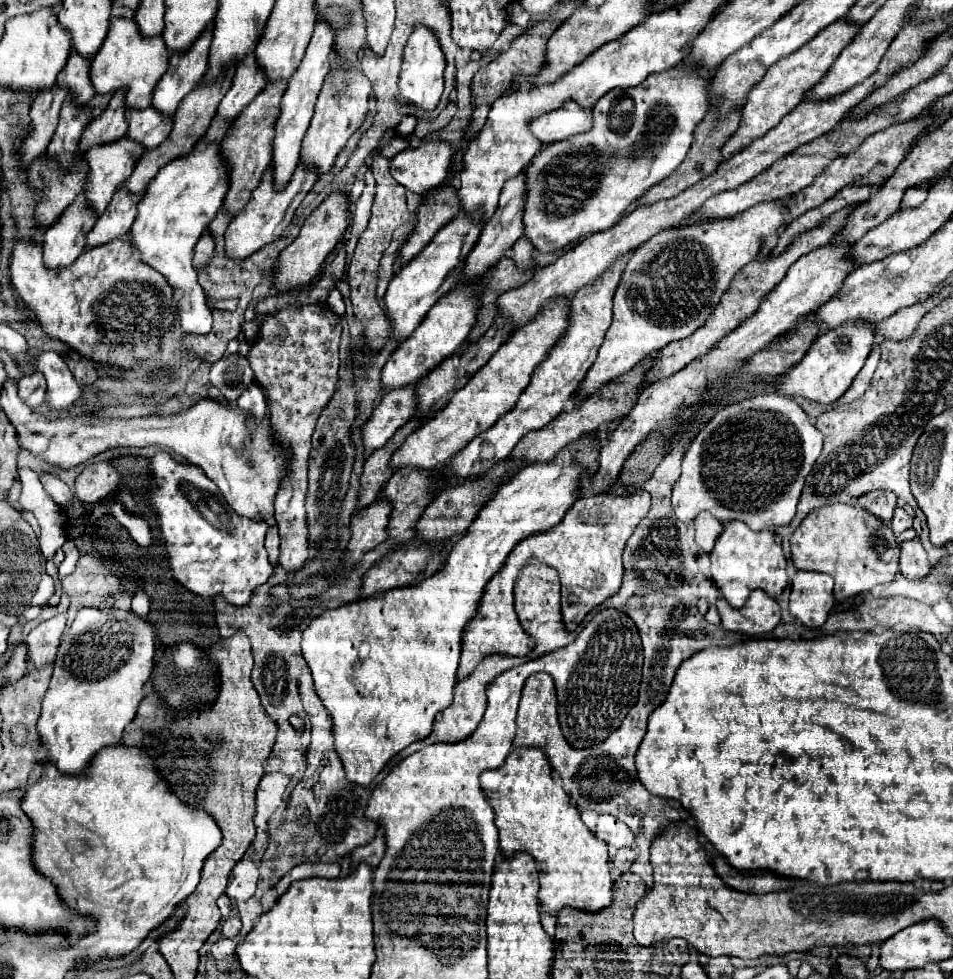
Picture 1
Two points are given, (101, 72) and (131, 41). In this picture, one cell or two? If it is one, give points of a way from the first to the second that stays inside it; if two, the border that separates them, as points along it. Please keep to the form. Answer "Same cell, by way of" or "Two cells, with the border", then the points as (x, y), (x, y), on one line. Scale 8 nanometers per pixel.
Same cell, by way of (101, 64), (114, 62), (127, 53)

